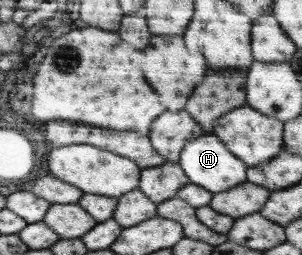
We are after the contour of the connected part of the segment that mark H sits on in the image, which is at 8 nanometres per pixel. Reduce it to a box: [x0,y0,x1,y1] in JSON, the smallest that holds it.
[179,135,248,193]

